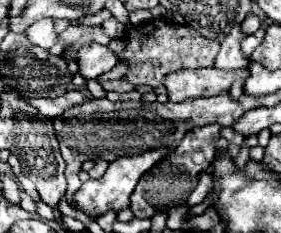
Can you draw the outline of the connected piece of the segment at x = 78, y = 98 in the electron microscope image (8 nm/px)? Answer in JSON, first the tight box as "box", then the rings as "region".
{"box":[27,91,85,119],"region":[[[69,91],[61,97],[55,97],[55,99],[27,99],[27,103],[31,103],[41,117],[45,119],[53,119],[57,115],[61,115],[65,109],[73,107],[73,105],[79,105],[85,101],[85,95],[81,91]]]}

